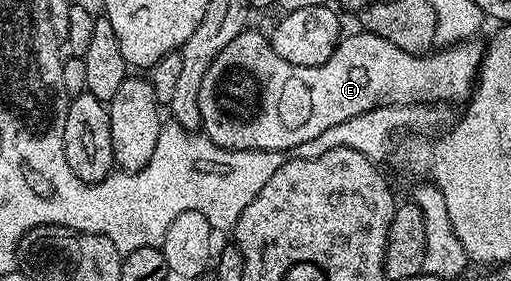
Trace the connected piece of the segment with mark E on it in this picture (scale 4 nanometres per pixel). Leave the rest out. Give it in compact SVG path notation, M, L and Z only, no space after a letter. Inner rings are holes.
M245 30L240 36L233 38L233 42L229 42L229 46L225 46L225 50L221 50L221 54L217 54L217 58L213 58L209 70L205 70L205 78L201 78L201 86L199 87L199 114L201 117L202 131L210 137L217 146L231 148L235 152L237 150L265 150L266 152L286 153L288 151L287 148L299 150L313 138L325 134L325 130L329 130L333 126L337 126L341 122L345 122L354 116L360 116L366 112L371 112L375 108L420 106L419 104L423 104L422 106L431 106L439 102L435 100L464 99L463 101L466 101L468 97L472 95L479 75L479 65L483 63L484 49L482 47L478 48L475 42L460 42L450 46L443 46L434 54L416 54L413 52L406 52L397 46L393 46L393 42L385 42L385 38L377 38L377 34L369 34L362 30L356 30L352 36L344 35L342 39L340 39L339 45L335 47L333 54L329 58L329 62L325 62L316 68L313 66L293 66L293 62L285 62L285 58L281 58L275 53L270 39L268 39L264 33L262 36L259 32L251 31L252 30Z

